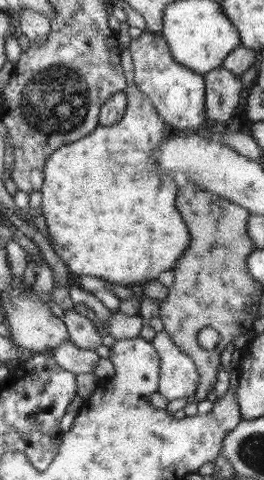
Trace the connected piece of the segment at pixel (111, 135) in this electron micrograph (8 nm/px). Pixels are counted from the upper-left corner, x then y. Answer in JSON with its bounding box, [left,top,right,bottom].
[40,85,191,286]

